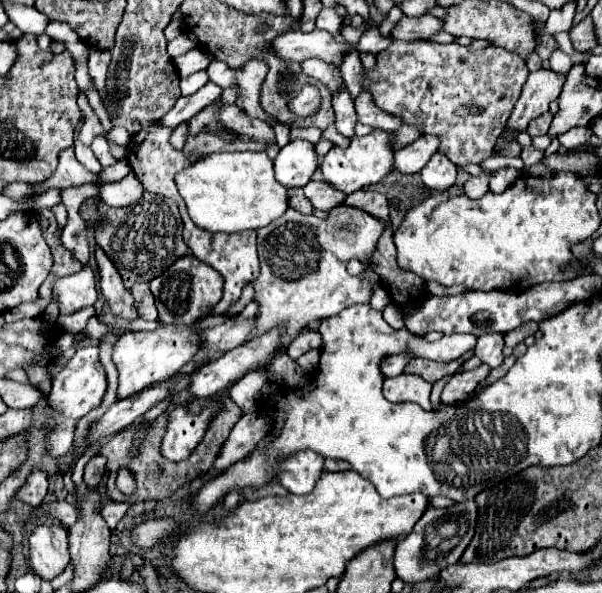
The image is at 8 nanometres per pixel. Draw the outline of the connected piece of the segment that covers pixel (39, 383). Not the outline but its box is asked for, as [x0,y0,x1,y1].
[26,365,50,397]

